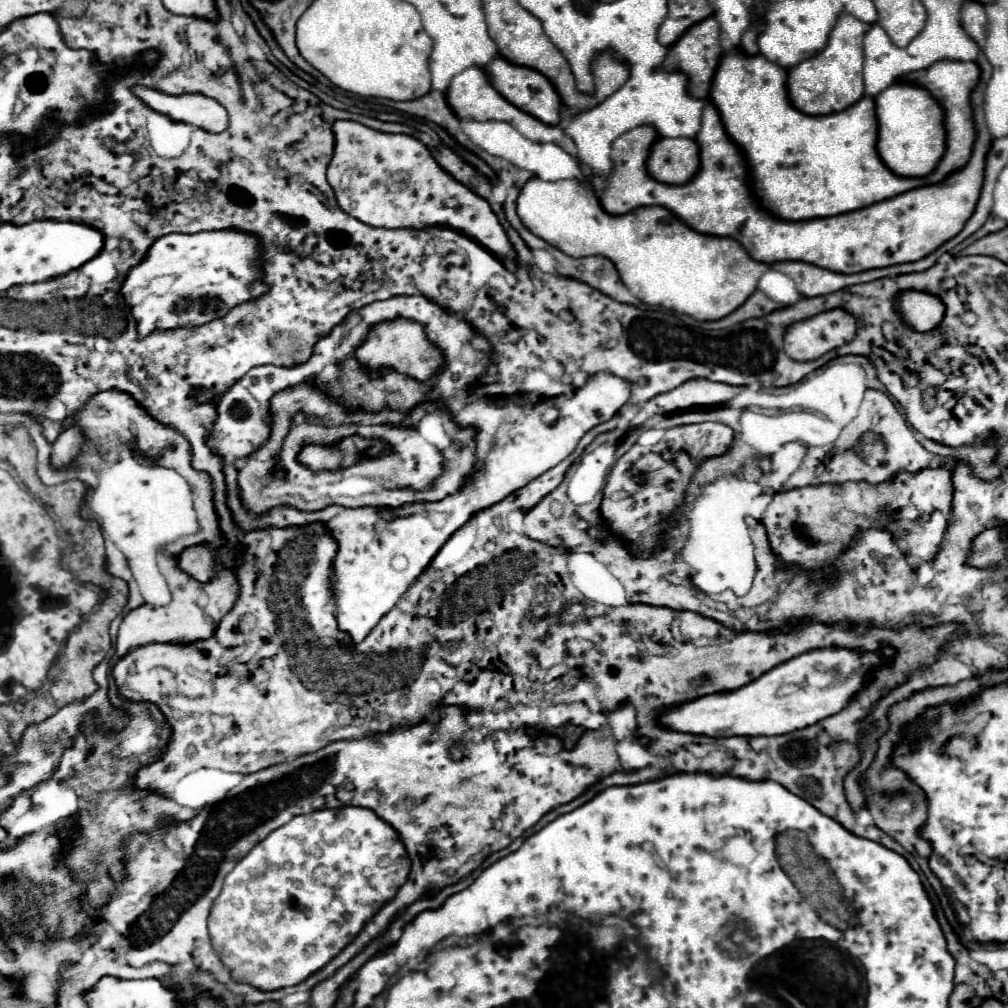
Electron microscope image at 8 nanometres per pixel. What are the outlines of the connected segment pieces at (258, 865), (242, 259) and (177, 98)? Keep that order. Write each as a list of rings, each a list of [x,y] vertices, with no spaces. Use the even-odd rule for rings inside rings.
[[[338,807],[298,815],[262,839],[224,877],[222,891],[208,915],[212,947],[238,983],[260,991],[302,983],[332,961],[360,933],[360,927],[396,895],[404,879],[408,879],[410,865],[412,861],[396,829],[372,809]]]
[[[232,229],[194,235],[172,233],[154,241],[144,261],[130,269],[122,285],[126,305],[138,323],[138,337],[144,339],[164,329],[204,325],[226,315],[232,307],[266,293],[260,253],[256,237]]]
[[[134,85],[132,93],[142,99],[154,111],[182,123],[192,123],[210,133],[220,133],[228,127],[226,109],[212,97],[202,93],[184,93],[184,95],[168,95],[156,89],[148,89],[142,85]]]

